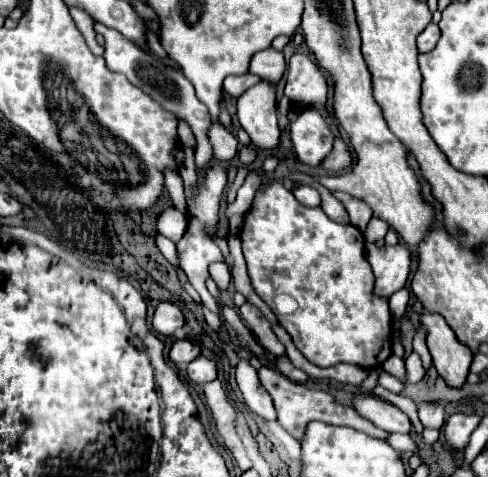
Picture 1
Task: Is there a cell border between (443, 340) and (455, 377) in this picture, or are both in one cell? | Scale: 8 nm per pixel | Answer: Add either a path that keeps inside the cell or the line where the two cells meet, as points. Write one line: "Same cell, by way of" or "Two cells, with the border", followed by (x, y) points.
Same cell, by way of (453, 354)

